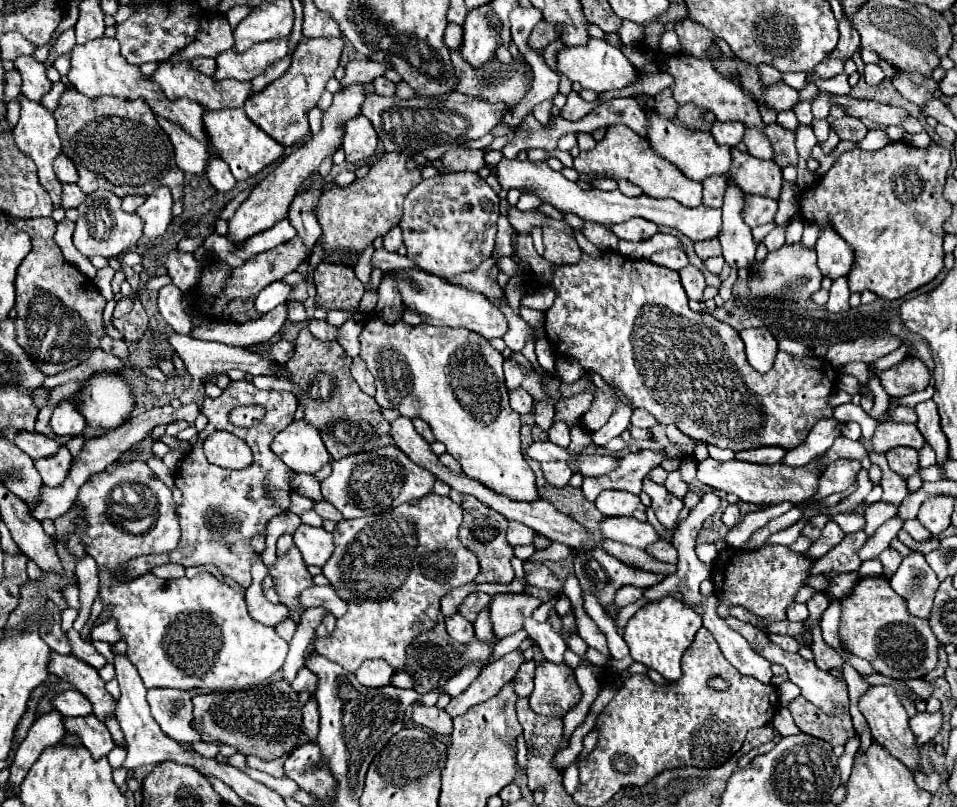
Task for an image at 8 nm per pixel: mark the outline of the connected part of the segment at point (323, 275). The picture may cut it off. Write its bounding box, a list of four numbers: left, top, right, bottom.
[313,264,365,310]

